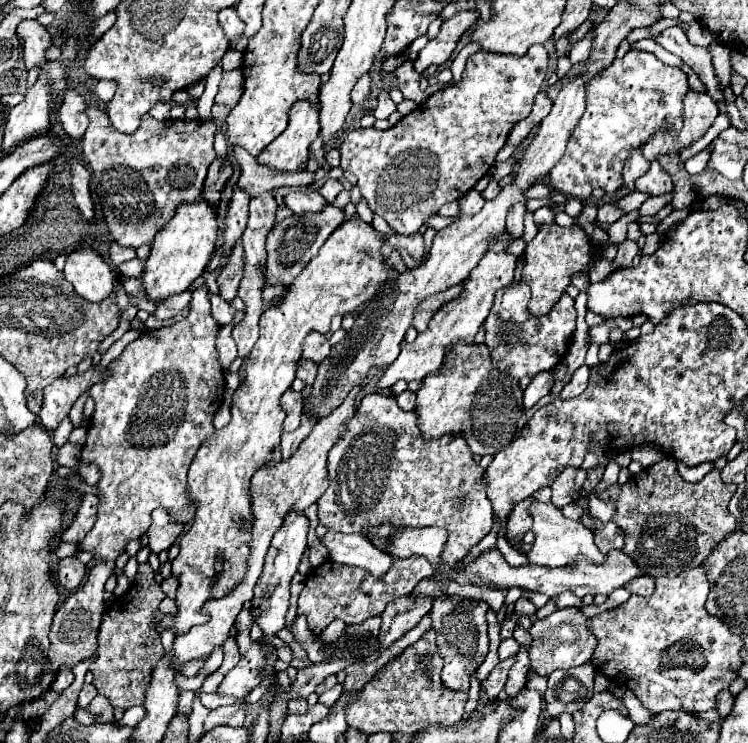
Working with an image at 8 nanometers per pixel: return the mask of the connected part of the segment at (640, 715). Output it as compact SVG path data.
M631 691L625 693L623 703L625 703L627 711L629 711L629 719L631 719L635 725L649 725L651 719L655 717L655 713L651 713L649 709L643 709L643 707L641 707L639 699L635 699L635 695L633 695Z

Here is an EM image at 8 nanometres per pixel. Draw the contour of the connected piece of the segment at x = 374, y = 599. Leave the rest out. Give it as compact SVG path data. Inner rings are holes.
M395 557L393 567L389 569L389 573L385 573L385 579L373 579L369 573L363 577L363 569L359 567L327 561L307 575L305 587L299 595L299 613L305 615L313 635L319 635L333 619L343 619L347 625L361 623L369 617L381 615L381 611L389 601L409 595L421 579L431 575L433 575L433 565L429 565L429 561L421 557L413 559Z

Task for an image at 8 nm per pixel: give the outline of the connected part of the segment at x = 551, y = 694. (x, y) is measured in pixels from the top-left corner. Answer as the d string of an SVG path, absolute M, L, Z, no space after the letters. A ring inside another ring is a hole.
M591 663L553 671L543 695L547 713L559 717L561 713L579 711L593 695L593 679L595 667Z

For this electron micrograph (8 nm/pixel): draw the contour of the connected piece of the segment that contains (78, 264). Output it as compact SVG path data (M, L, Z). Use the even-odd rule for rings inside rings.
M75 249L67 255L67 263L63 269L63 275L69 283L73 283L73 289L77 295L81 295L87 301L103 301L107 299L117 283L117 273L103 261L103 257L93 249Z

